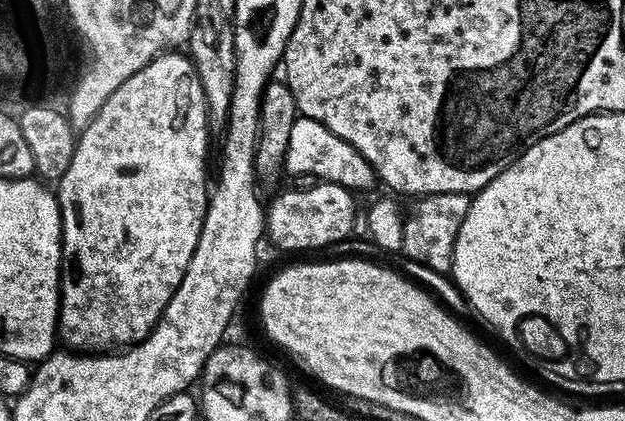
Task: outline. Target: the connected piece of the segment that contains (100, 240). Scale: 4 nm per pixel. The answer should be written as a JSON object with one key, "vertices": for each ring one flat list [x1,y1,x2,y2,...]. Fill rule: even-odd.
{"vertices":[[165,53,151,59,134,77,122,81,114,93,98,109,98,113,79,132,74,149,74,157,70,161,70,169,58,180,54,194,60,204,60,317,58,320,58,339,65,348,77,353,104,353,109,349,124,349,141,341,155,329,162,317,170,297,178,289,186,269,190,265,190,257,198,245,198,237,202,233,204,218,208,212,210,198,210,179,208,183,208,106,202,85,198,81,198,73,194,69,191,58,187,54]]}

